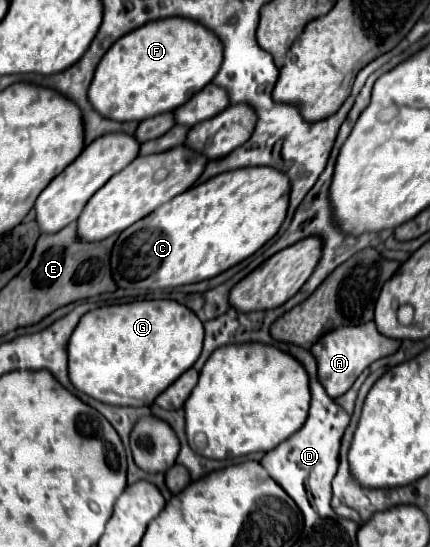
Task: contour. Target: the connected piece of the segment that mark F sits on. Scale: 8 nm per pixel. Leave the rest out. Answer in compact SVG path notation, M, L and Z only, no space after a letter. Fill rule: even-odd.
M162 18L128 32L112 44L96 68L94 80L88 88L88 100L104 118L118 122L142 122L164 112L174 112L178 106L186 104L196 92L212 82L220 64L222 44L208 28L188 18Z

